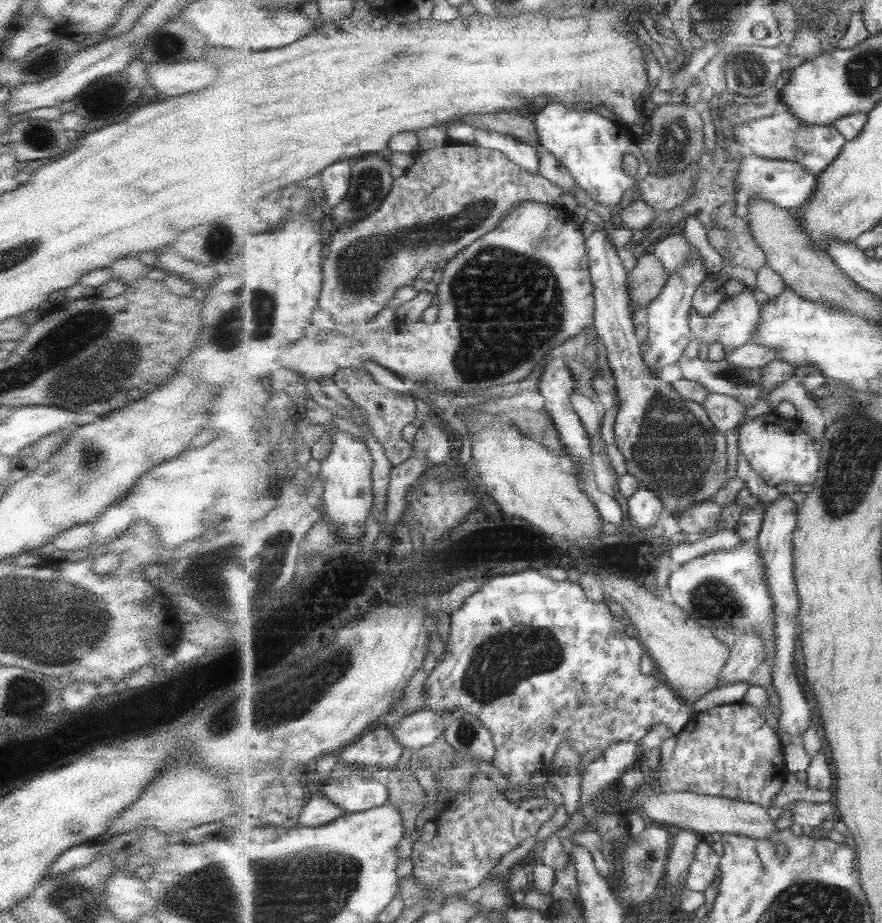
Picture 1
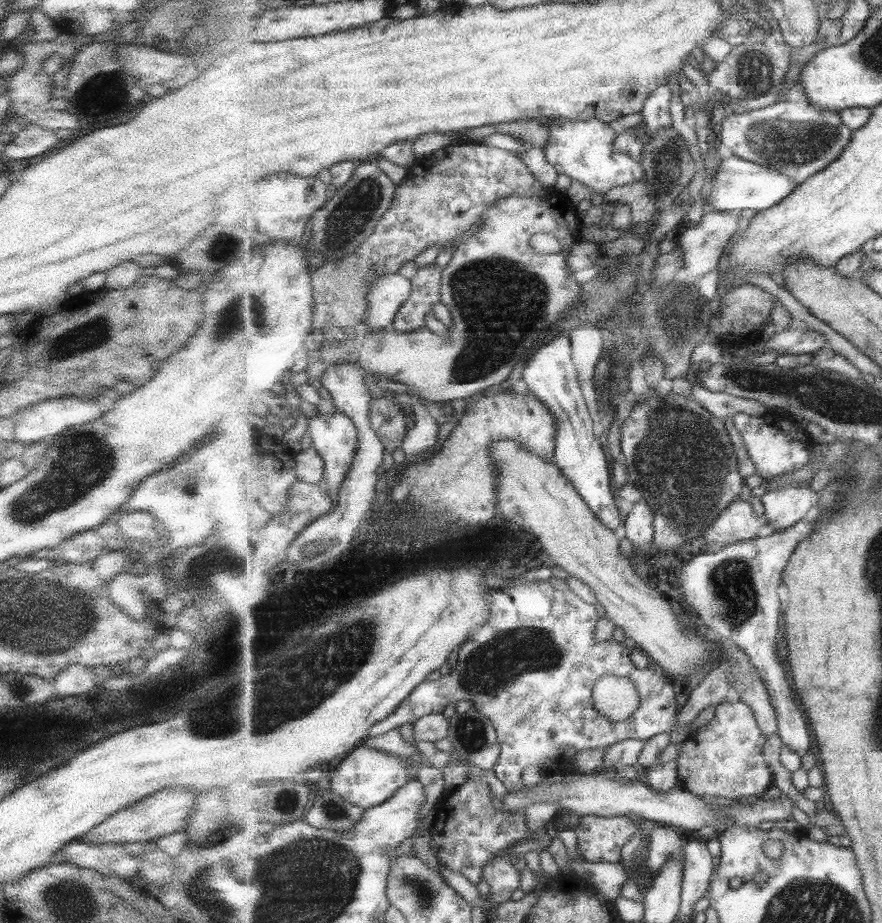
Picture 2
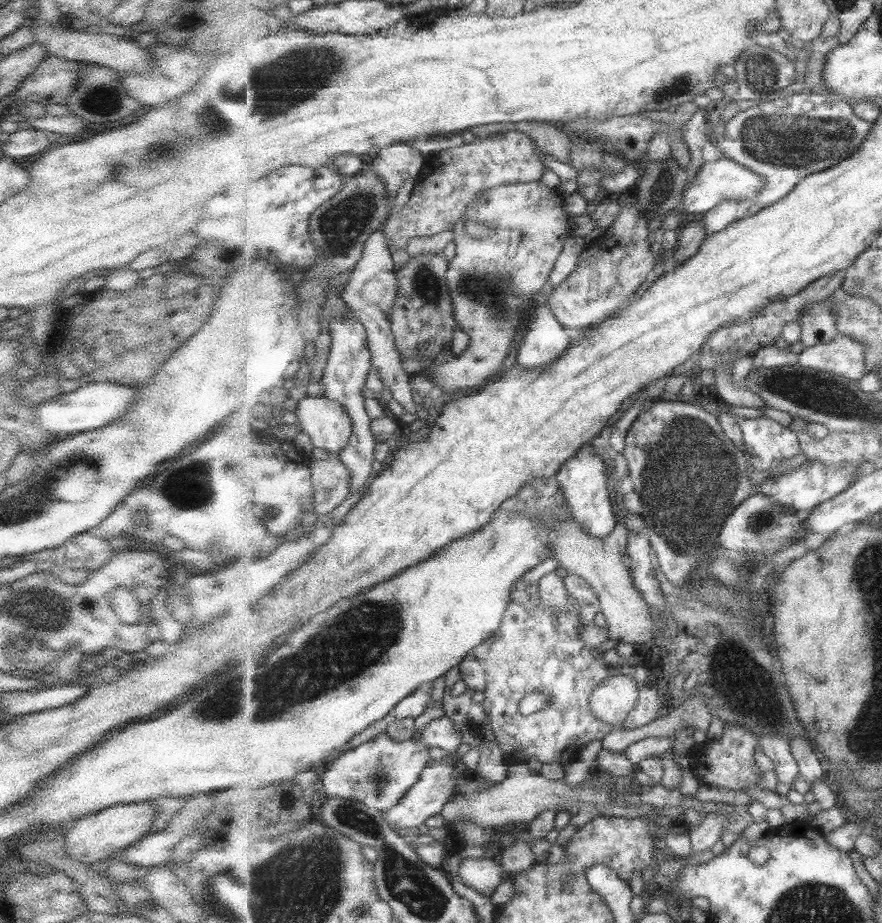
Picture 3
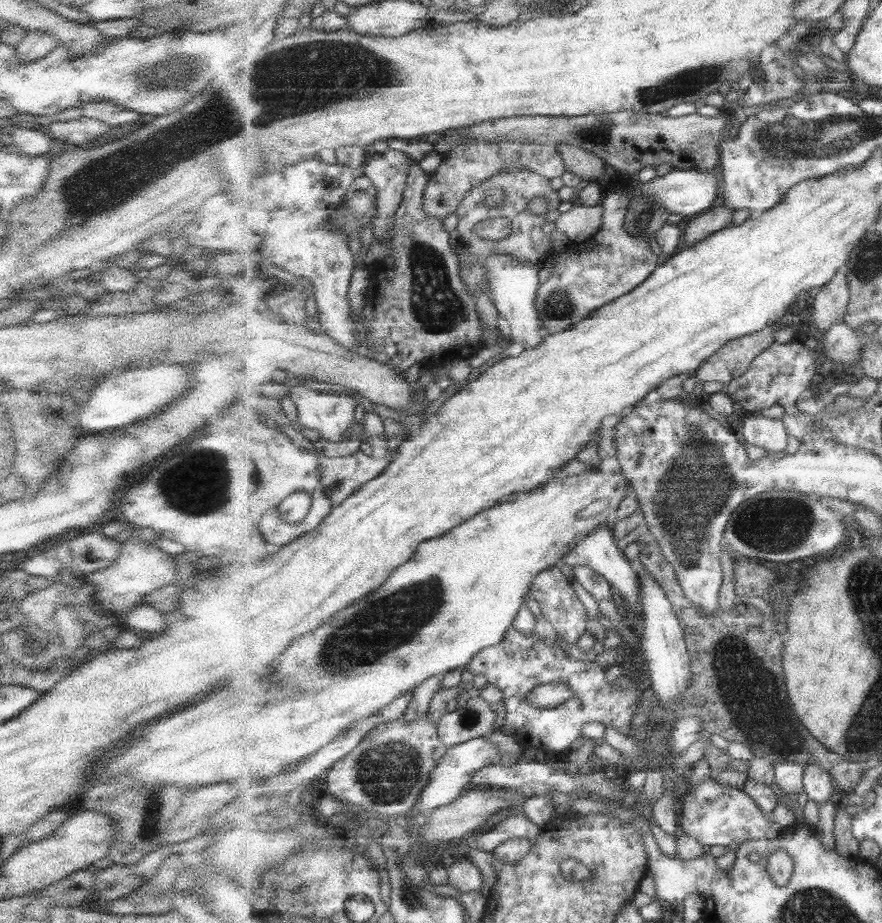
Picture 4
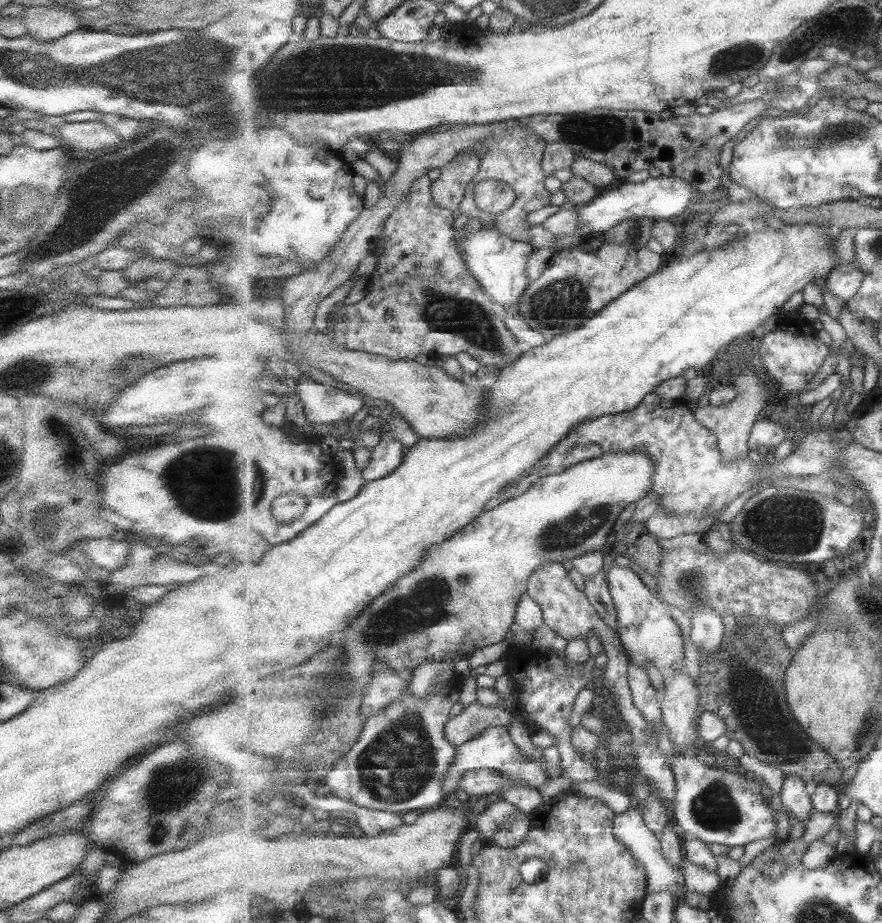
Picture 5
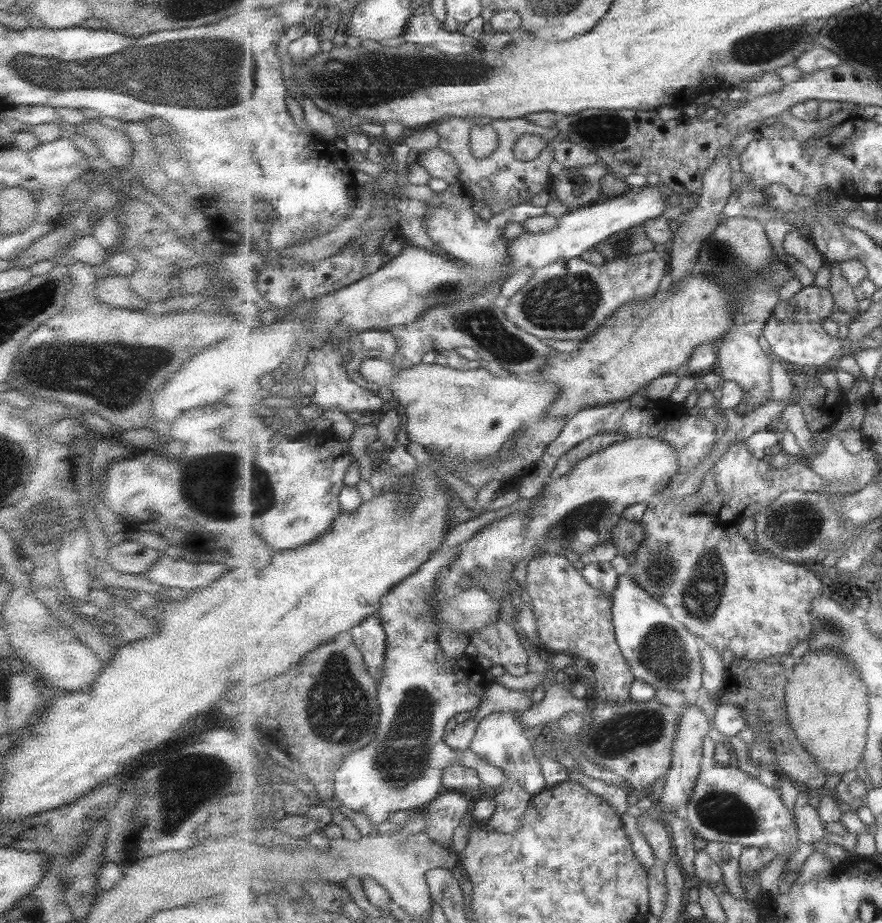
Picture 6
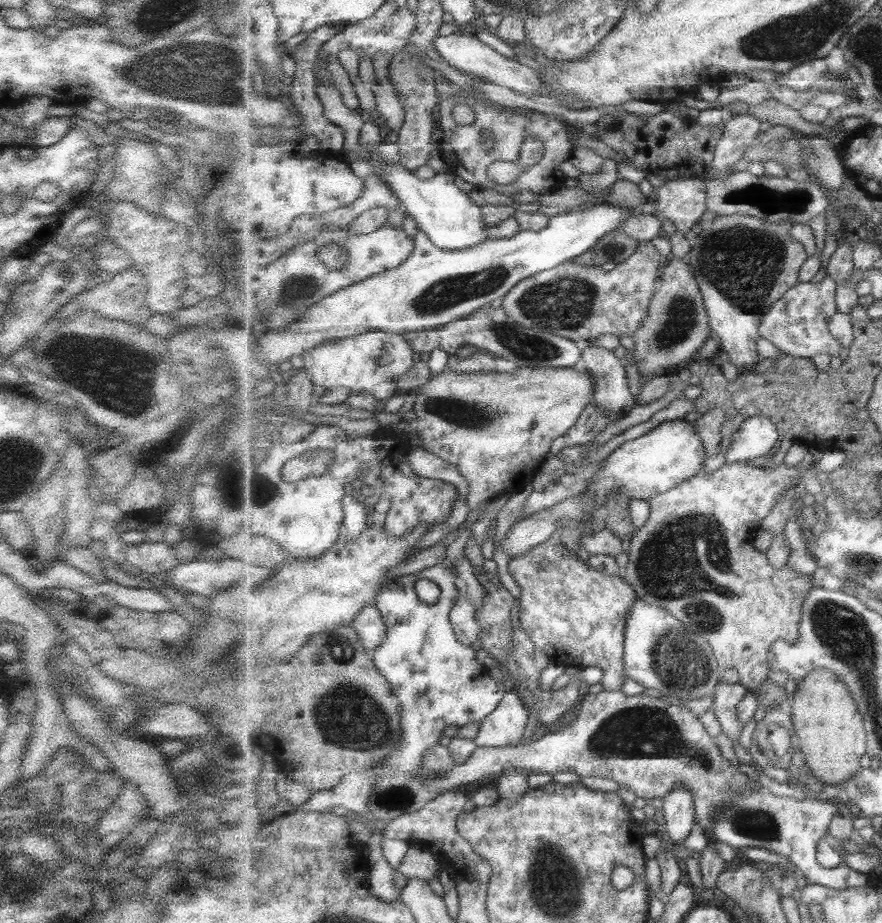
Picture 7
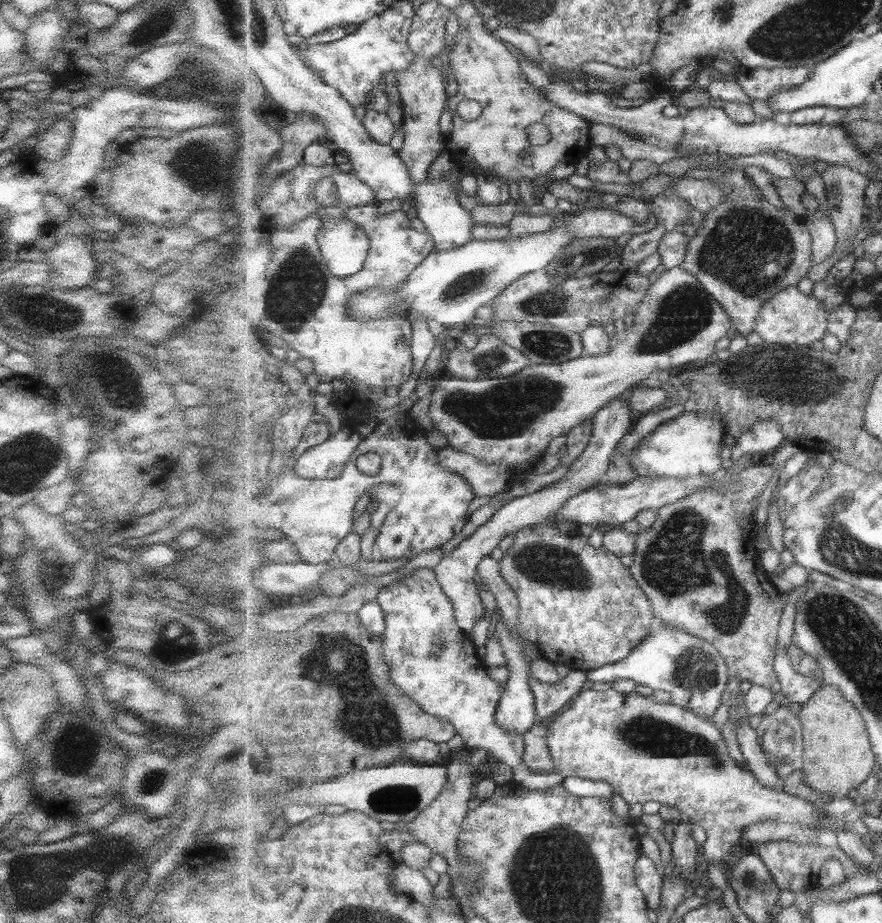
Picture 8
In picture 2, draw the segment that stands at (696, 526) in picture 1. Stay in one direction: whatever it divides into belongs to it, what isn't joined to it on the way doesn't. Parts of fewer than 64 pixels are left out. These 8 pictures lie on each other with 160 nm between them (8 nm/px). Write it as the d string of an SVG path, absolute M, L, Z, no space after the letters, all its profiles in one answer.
M746 496L732 502L704 532L705 542L724 548L739 542L751 541L759 536L761 528L772 526L772 520L765 514L757 515Z

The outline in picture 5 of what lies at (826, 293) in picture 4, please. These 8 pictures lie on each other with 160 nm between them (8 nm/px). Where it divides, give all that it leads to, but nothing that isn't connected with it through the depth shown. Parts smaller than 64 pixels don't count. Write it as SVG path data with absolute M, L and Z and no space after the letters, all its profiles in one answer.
M839 264L827 276L822 284L838 296L843 302L847 302L860 289L863 284L864 274L855 264Z

